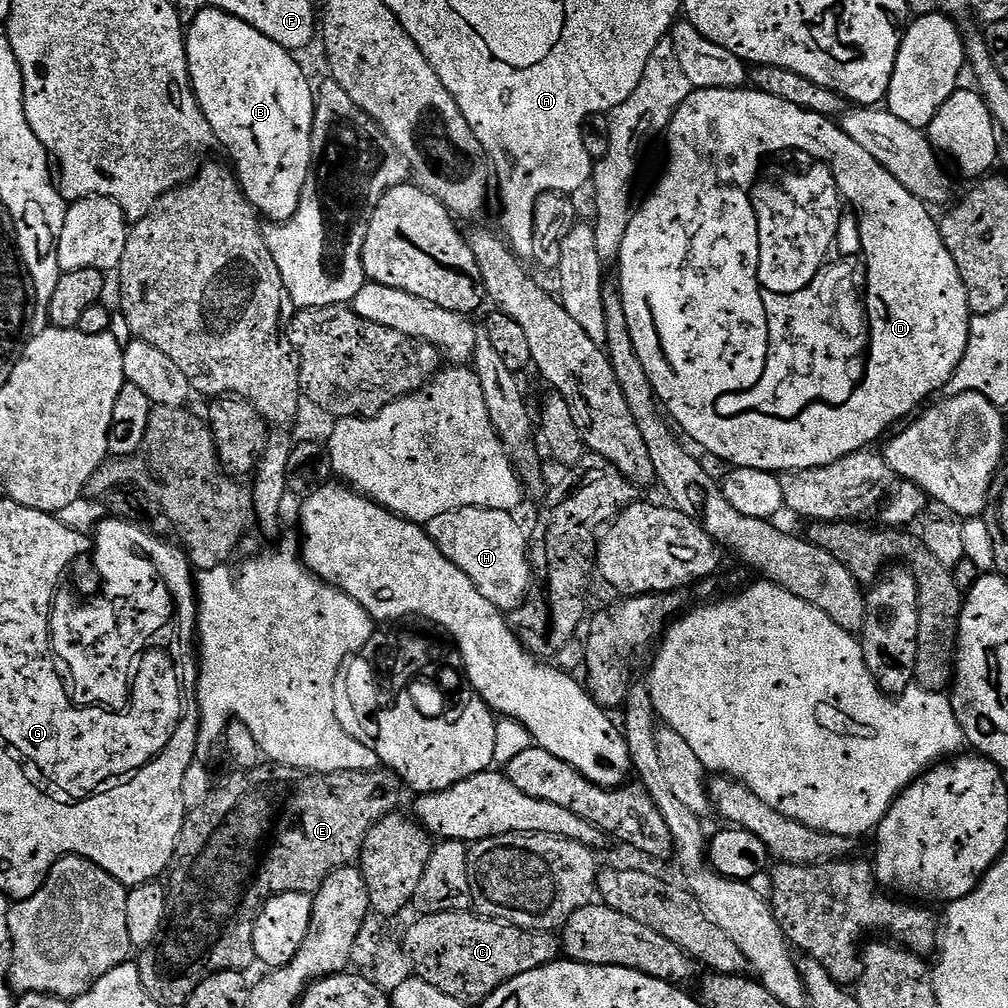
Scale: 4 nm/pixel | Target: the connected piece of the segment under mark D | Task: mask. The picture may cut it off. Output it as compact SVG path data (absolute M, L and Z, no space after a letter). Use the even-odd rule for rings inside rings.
M751 86L698 88L691 92L686 102L682 102L682 106L678 106L678 110L672 115L666 129L667 136L668 165L664 168L664 177L657 182L656 189L645 198L644 205L641 208L639 205L633 211L630 226L626 226L626 238L622 238L622 250L618 261L618 283L622 304L625 306L622 318L625 323L628 322L627 339L634 342L634 350L638 358L642 358L642 366L654 386L657 401L685 437L688 435L694 443L701 444L704 452L714 454L719 460L738 468L753 468L777 474L801 472L807 468L830 466L830 462L838 462L838 458L865 451L869 446L875 445L872 443L895 420L908 415L911 417L927 396L939 393L947 386L954 370L958 370L962 362L962 354L966 354L968 341L970 313L966 286L962 286L962 274L958 274L958 266L954 266L954 258L950 258L950 250L946 250L942 242L937 217L932 217L928 213L931 212L929 205L910 194L910 190L906 190L906 186L902 186L902 182L898 182L894 174L890 174L877 160L870 158L870 154L866 154L866 150L862 150L862 146L858 146L858 142L854 142L850 134L840 129L835 119L794 106L794 102L782 102L782 98L774 98L774 94L760 92ZM784 151L805 152L806 155L813 156L813 161L829 165L841 197L847 203L848 200L852 203L851 211L860 221L861 253L864 268L868 271L868 319L866 308L860 300L841 298L836 304L820 300L820 292L828 292L828 288L837 288L841 294L848 292L847 279L832 280L832 276L828 276L828 284L810 282L805 289L798 290L797 293L784 294L784 300L788 300L788 304L808 304L808 316L812 316L812 320L816 316L816 320L820 320L818 324L812 324L810 318L796 318L796 322L784 322L790 316L790 312L786 314L788 304L772 304L772 293L768 285L764 284L763 276L759 274L760 249L752 242L758 234L758 220L752 220L754 206L748 208L748 203L752 200L744 197L744 188L752 180L752 172L759 172L756 169L756 156L766 154L771 157L775 152ZM824 336L832 340L832 356L836 356L836 380L828 380L828 384L824 384Z

